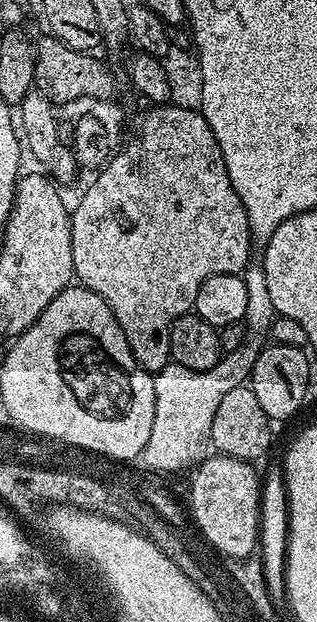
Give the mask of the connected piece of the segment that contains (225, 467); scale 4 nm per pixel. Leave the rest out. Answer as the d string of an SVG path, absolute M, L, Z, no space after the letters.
M229 457L207 463L195 480L195 511L199 523L211 536L211 546L231 561L254 556L259 546L260 472L255 472L245 459Z

